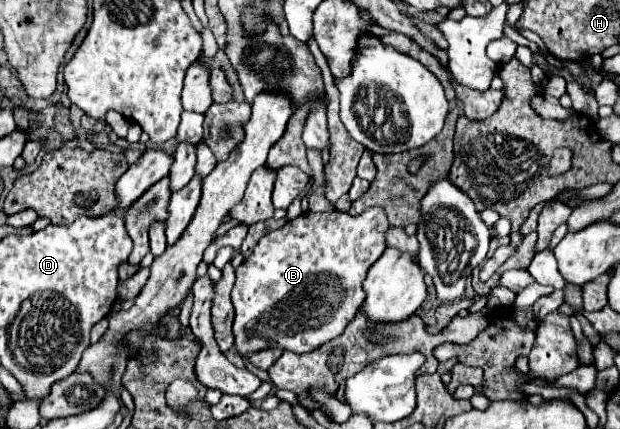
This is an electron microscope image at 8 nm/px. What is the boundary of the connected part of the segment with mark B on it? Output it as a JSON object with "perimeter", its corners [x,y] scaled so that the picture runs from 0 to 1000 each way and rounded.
{"perimeter":[[[597,483],[581,501],[552,492],[539,497],[487,497],[474,515],[465,515],[455,534],[429,543],[410,590],[381,627],[381,664],[374,674],[377,739],[377,814],[384,828],[406,828],[419,814],[468,814],[474,823],[497,823],[545,786],[568,748],[581,711],[587,706],[584,655],[600,613],[623,580],[623,538],[629,515],[613,483]]]}

